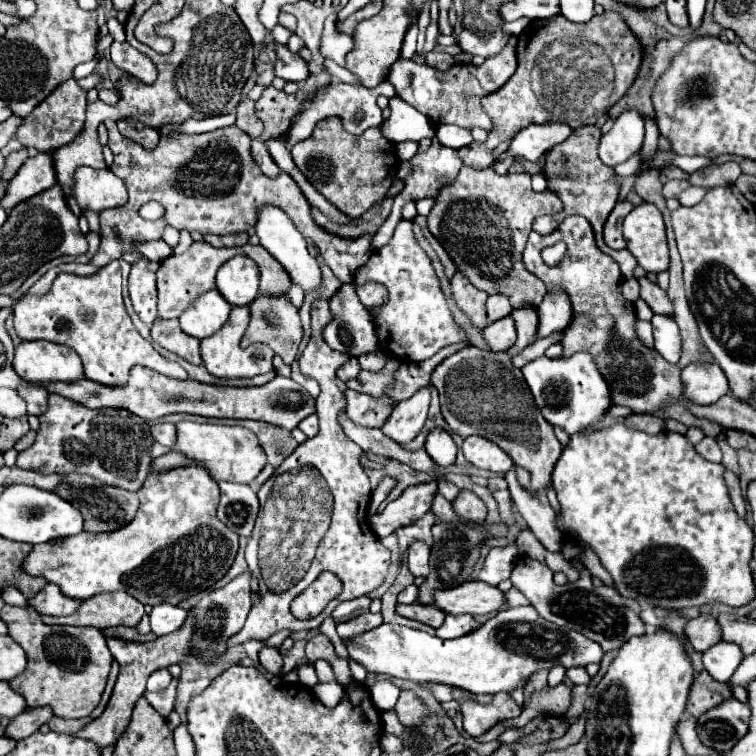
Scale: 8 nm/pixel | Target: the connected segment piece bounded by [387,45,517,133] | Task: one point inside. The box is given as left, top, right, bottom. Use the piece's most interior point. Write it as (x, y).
(454, 96)

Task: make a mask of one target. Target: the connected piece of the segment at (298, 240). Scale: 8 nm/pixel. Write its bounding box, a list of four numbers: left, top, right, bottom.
[255,207,323,293]

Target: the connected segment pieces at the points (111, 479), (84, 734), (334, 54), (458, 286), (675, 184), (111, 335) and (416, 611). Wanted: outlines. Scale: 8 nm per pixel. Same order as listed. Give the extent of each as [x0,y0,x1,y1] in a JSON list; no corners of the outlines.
[[17,395,153,491],[75,613,195,749],[319,13,351,65],[451,271,489,329],[663,181,689,199],[13,261,187,387],[399,603,445,629]]

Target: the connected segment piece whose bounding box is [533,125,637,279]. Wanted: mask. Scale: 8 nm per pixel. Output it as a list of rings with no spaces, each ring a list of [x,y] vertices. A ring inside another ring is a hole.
[[[585,125],[573,131],[573,135],[555,145],[549,153],[547,153],[547,163],[545,163],[545,177],[549,183],[549,189],[553,193],[559,195],[559,199],[563,201],[563,211],[557,215],[545,215],[545,217],[537,217],[533,221],[533,231],[541,233],[541,235],[549,235],[565,217],[569,215],[581,215],[585,217],[597,237],[597,246],[605,254],[611,256],[619,265],[621,273],[625,279],[633,277],[633,269],[637,267],[637,261],[628,249],[614,250],[603,243],[603,223],[609,215],[609,211],[615,207],[617,199],[619,199],[619,187],[621,187],[621,179],[615,175],[615,171],[607,165],[601,163],[599,155],[597,155],[597,147],[599,147],[599,139],[601,139],[601,129],[597,125]]]

